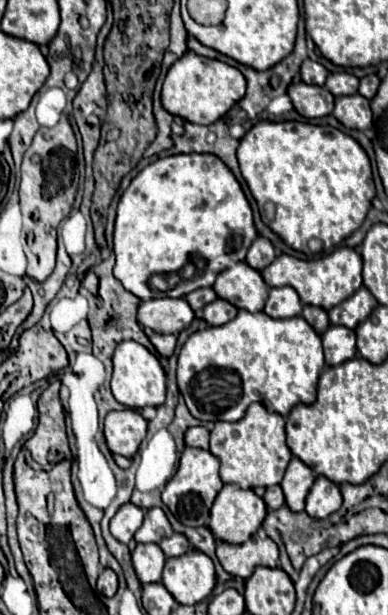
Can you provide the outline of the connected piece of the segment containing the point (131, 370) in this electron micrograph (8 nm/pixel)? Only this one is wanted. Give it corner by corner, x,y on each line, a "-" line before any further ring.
124,341
116,347
114,351
114,373
112,373
112,393
116,397
116,401
120,401
122,405
130,407
130,409
140,409
140,407
158,407
166,401
166,373
158,361
158,357
154,353
150,353
144,345
136,343
136,341

